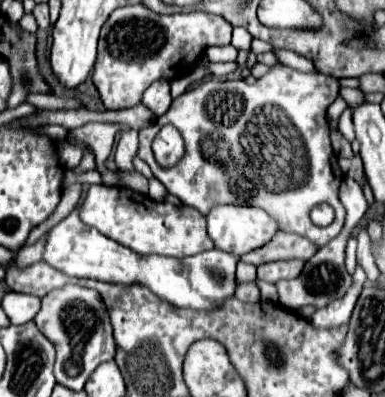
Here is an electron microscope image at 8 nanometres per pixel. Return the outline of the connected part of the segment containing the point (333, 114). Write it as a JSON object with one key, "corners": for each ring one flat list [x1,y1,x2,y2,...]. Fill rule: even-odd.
{"corners":[[338,97,330,107,328,107,328,111,326,111,326,121,328,121,328,127,330,127,330,131,336,131,338,129,338,119,340,119,340,115,342,115,342,111,348,107,348,103,342,99,342,97]]}

